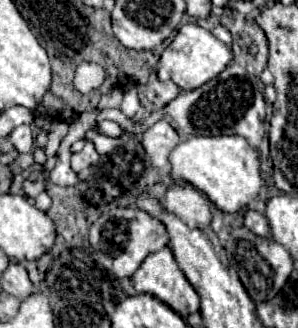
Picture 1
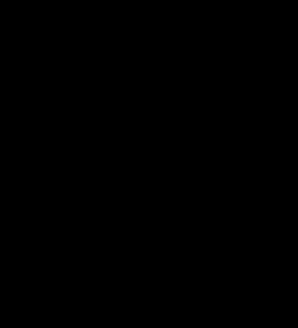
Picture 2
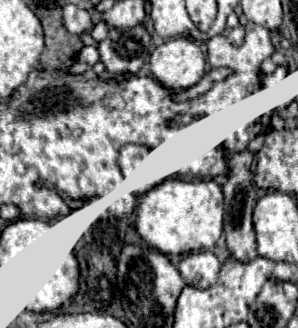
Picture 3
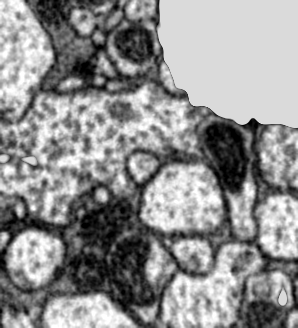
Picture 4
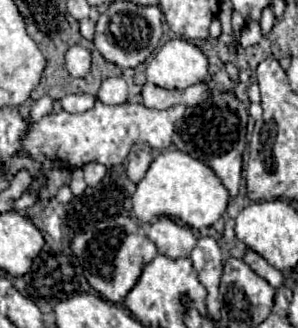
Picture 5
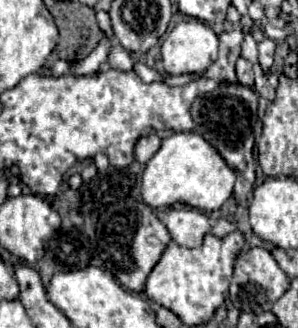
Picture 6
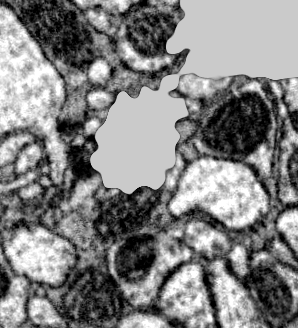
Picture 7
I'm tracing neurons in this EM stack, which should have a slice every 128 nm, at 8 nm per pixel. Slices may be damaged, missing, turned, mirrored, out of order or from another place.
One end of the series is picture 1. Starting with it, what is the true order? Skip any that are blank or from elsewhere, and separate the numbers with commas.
1, 7, 5, 6, 4, 3

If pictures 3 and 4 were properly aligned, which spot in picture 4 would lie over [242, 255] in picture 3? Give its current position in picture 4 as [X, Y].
[239, 250]

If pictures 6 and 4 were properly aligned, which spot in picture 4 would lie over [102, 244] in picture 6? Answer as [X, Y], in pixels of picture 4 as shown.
[109, 266]

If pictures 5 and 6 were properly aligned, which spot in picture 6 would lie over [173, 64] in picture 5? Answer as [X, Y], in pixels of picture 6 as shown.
[188, 41]

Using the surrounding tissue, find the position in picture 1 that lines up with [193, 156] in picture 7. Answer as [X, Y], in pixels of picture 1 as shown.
[180, 141]

